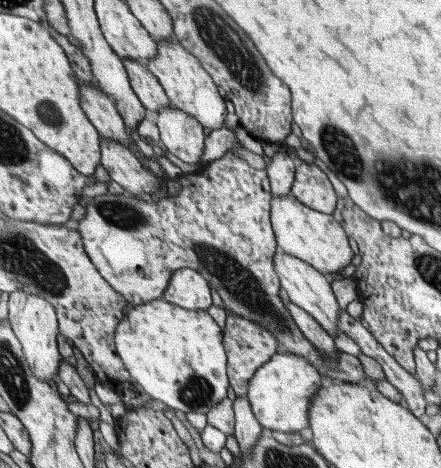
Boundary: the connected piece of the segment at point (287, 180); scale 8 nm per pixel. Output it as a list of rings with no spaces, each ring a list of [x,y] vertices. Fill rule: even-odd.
[[[285,151],[276,152],[269,159],[267,170],[272,182],[272,194],[274,196],[286,196],[292,192],[297,167],[297,161]]]

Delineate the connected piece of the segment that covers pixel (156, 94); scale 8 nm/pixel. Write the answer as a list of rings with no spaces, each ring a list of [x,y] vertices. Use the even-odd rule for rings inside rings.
[[[123,58],[123,60],[132,80],[132,87],[151,115],[156,115],[162,108],[173,105],[161,81],[146,64],[134,58]]]

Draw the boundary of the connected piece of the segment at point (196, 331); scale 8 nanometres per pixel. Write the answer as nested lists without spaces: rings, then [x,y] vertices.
[[[157,298],[147,304],[130,306],[126,317],[115,333],[117,354],[123,358],[125,368],[137,380],[139,390],[147,392],[153,399],[181,412],[200,412],[208,415],[215,406],[229,396],[230,383],[228,352],[225,350],[224,329],[204,310],[183,308]]]

